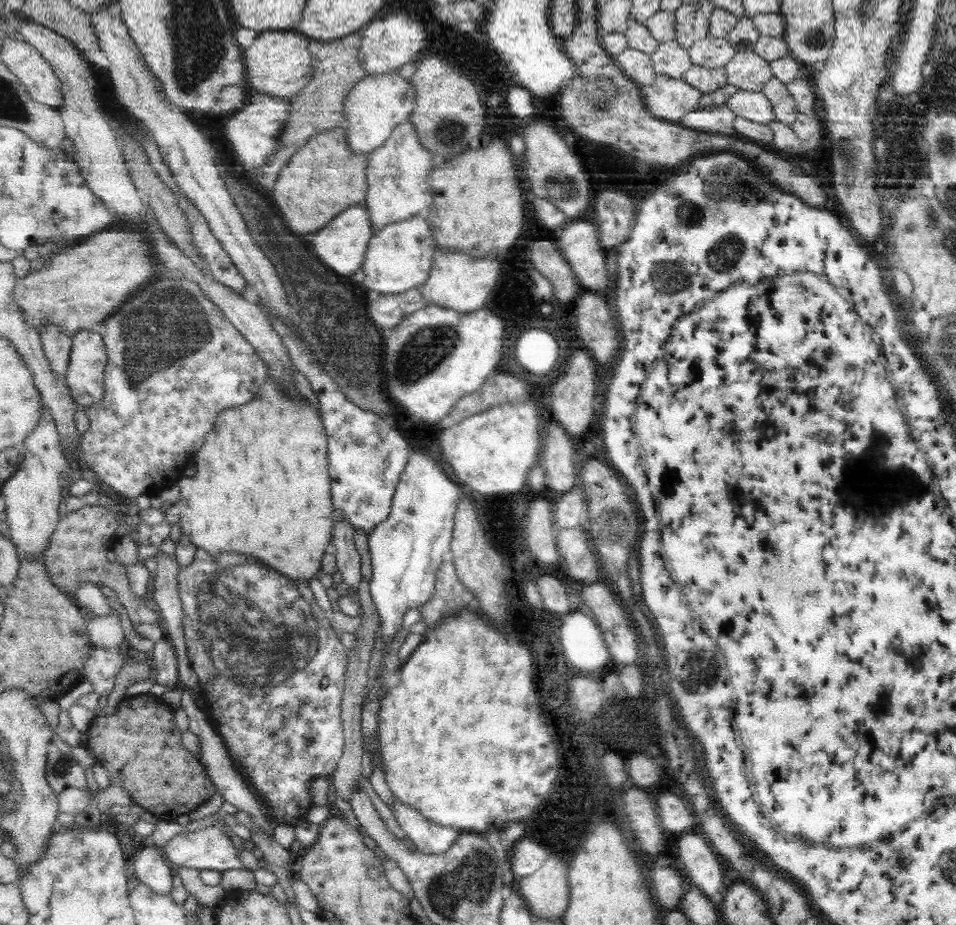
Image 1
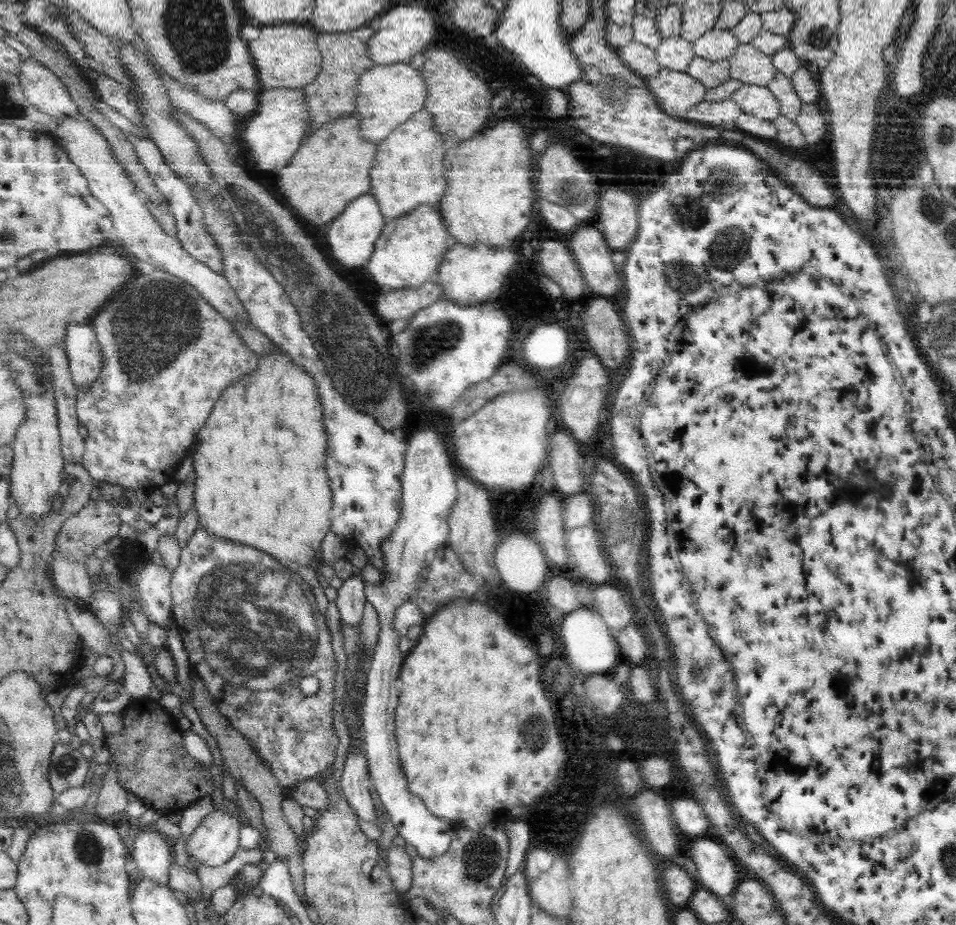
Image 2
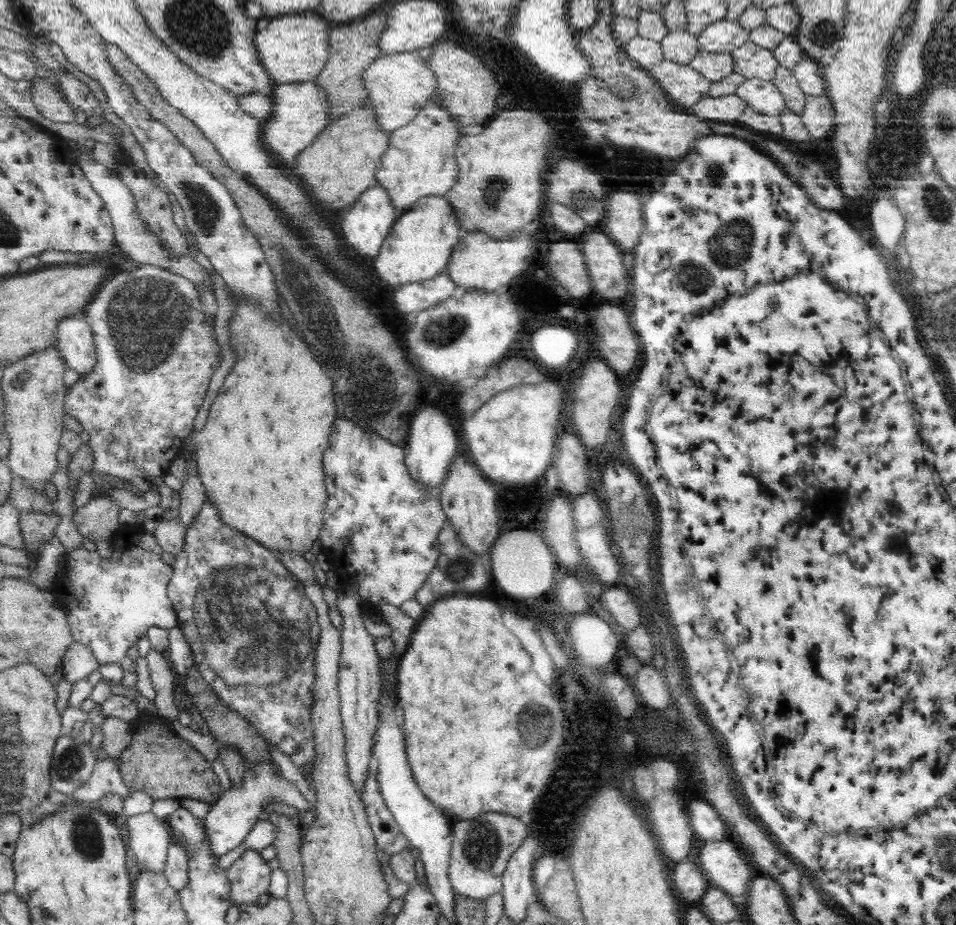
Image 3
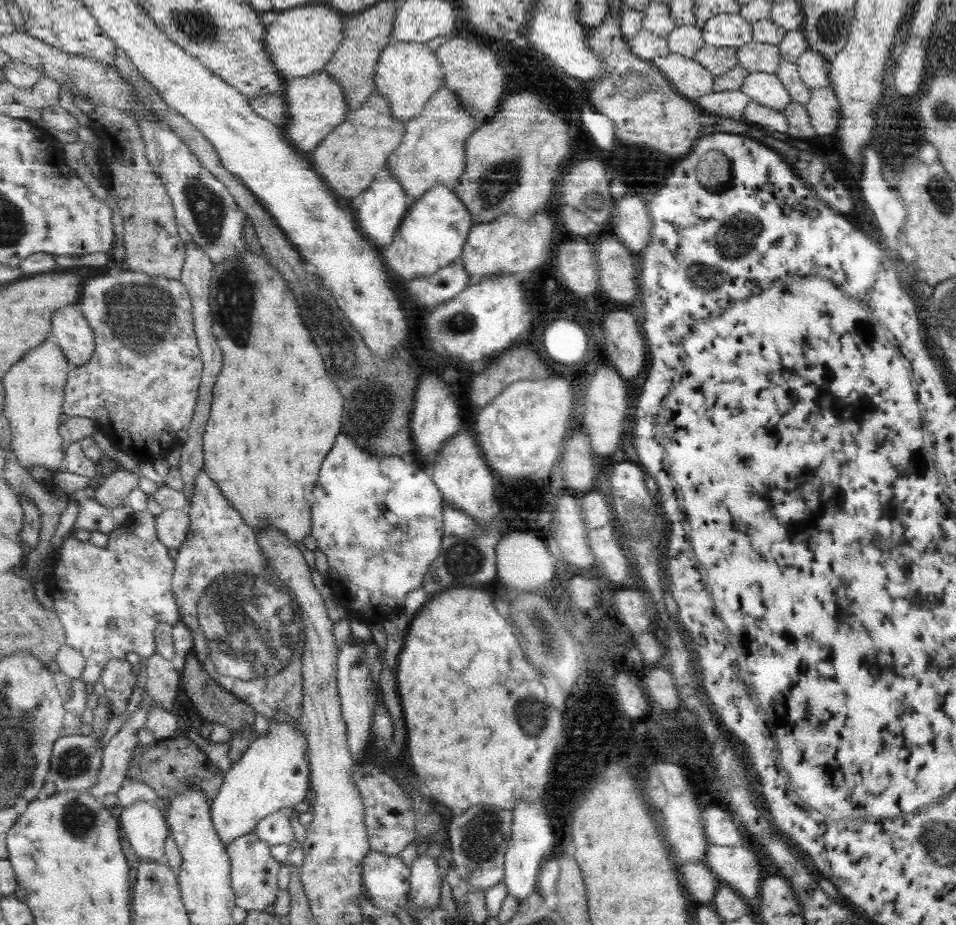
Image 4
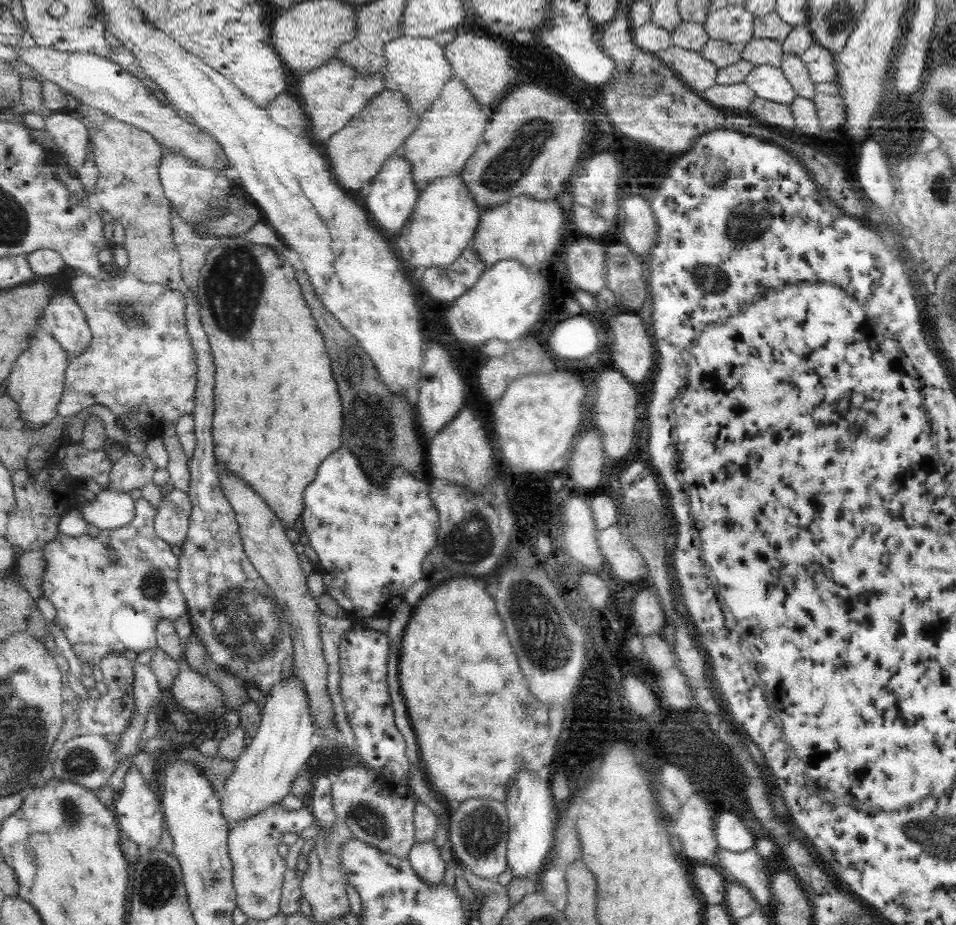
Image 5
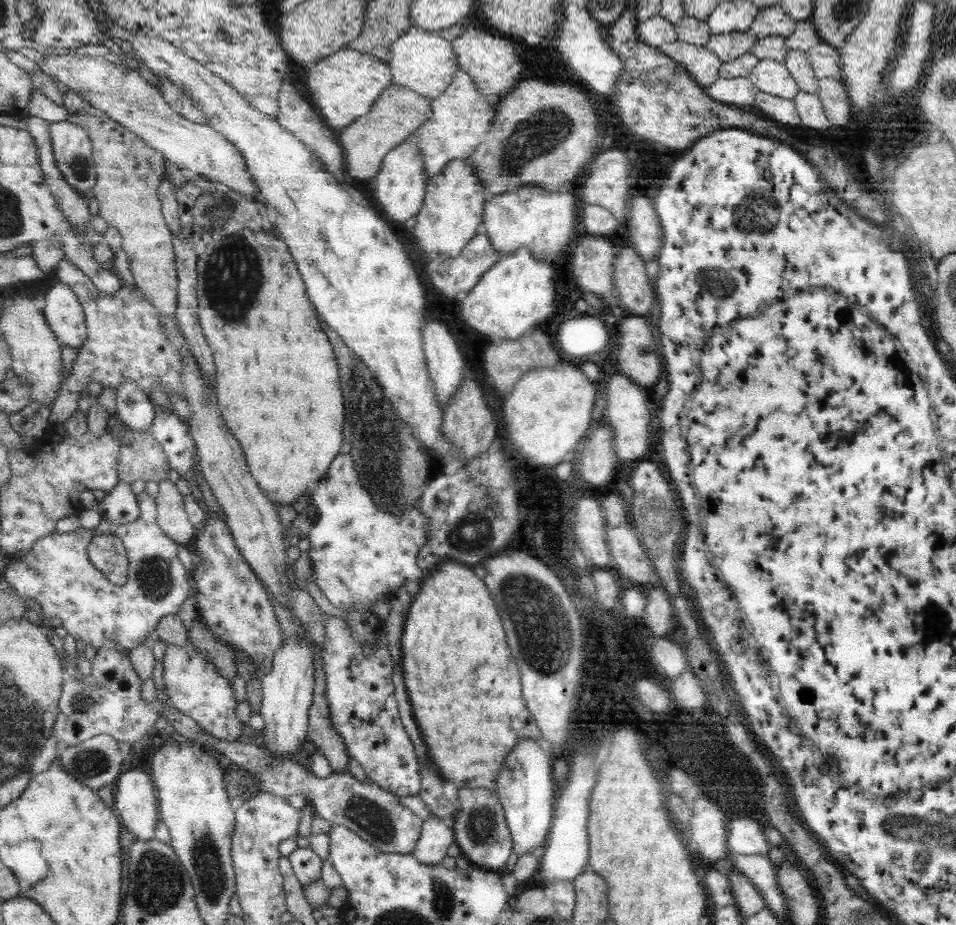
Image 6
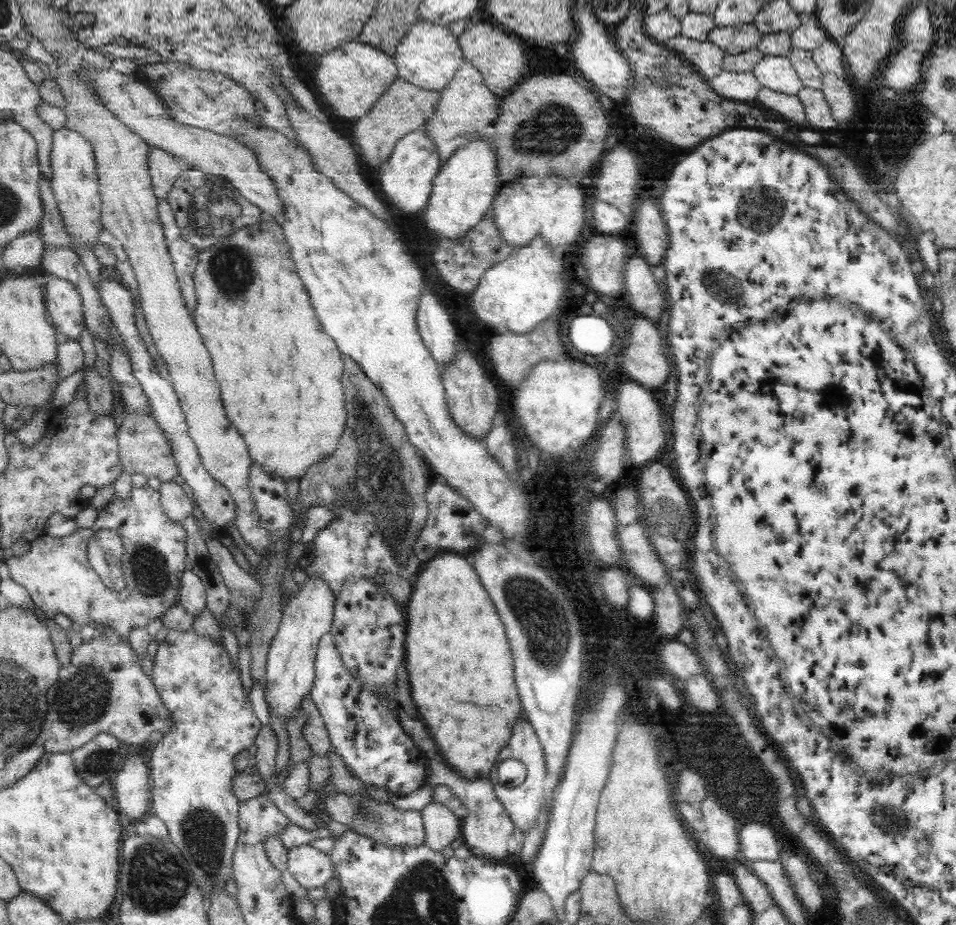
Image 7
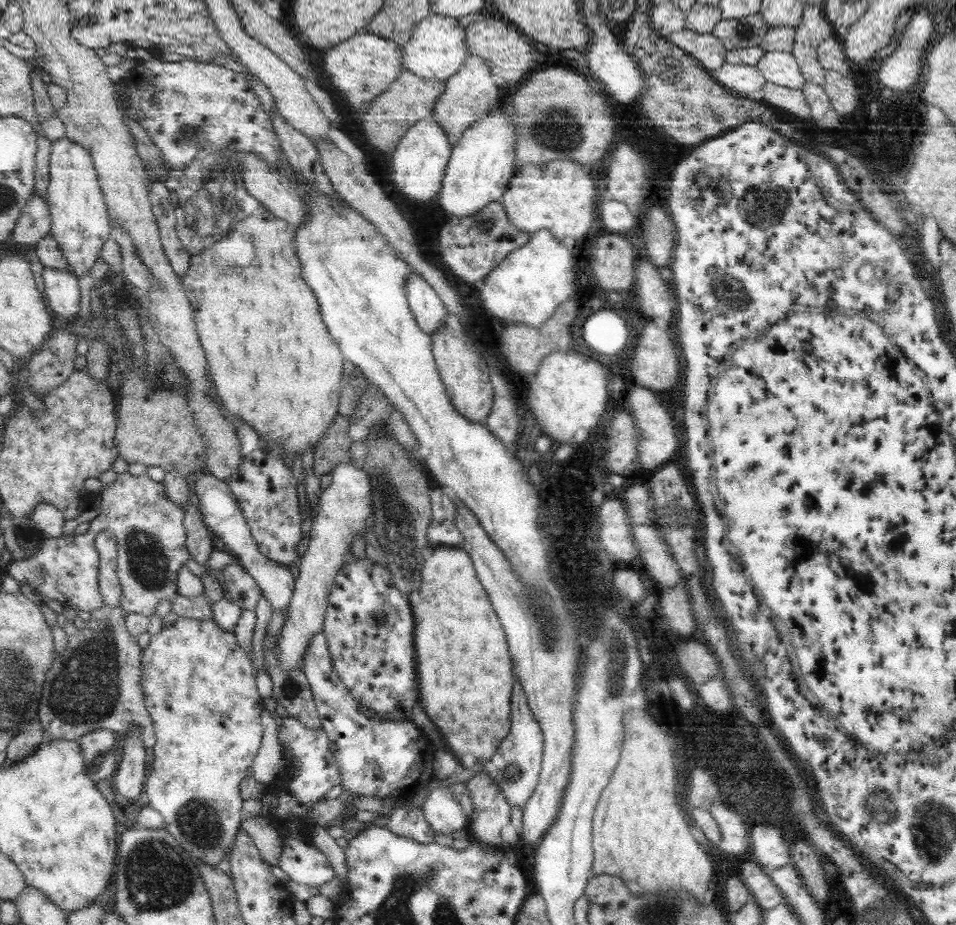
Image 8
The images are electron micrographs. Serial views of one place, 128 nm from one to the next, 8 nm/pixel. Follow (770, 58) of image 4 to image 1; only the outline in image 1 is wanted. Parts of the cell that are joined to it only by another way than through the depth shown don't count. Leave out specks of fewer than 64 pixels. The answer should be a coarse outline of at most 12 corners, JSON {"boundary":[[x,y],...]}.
{"boundary":[[752,50],[734,52],[726,84],[759,92],[772,77],[769,63]]}

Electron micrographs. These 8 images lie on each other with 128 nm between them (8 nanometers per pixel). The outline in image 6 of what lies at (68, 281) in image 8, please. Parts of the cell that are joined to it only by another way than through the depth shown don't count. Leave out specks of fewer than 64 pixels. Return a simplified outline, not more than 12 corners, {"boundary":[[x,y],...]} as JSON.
{"boundary":[[55,281],[45,318],[60,342],[81,349],[88,337],[78,294]]}

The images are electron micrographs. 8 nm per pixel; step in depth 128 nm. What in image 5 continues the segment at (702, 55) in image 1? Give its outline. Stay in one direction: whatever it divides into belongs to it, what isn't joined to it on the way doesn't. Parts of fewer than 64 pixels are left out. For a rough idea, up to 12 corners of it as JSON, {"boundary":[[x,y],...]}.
{"boundary":[[742,5],[711,11],[709,40],[746,44],[754,16]]}

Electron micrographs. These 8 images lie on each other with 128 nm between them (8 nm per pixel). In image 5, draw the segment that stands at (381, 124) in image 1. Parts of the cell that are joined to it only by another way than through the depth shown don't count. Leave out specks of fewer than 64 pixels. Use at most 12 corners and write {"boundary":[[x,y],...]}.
{"boundary":[[433,38],[386,45],[386,88],[423,114],[455,77]]}

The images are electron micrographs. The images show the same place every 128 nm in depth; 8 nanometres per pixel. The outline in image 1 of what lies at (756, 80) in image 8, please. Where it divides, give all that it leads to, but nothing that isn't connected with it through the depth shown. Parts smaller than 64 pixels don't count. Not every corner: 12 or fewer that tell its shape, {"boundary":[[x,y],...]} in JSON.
{"boundary":[[723,106],[689,112],[679,124],[732,134],[735,113]]}

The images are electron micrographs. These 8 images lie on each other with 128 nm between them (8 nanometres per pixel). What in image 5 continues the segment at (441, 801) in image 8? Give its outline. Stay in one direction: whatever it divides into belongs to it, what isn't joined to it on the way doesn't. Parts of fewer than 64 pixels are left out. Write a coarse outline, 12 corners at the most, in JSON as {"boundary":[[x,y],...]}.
{"boundary":[[435,840],[415,843],[408,858],[419,877],[441,884],[446,862]]}

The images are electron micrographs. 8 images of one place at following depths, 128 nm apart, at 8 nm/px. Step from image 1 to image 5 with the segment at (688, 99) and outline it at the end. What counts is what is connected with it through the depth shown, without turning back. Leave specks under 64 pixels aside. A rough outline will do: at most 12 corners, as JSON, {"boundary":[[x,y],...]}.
{"boundary":[[679,46],[655,56],[697,93],[715,84],[716,67]]}

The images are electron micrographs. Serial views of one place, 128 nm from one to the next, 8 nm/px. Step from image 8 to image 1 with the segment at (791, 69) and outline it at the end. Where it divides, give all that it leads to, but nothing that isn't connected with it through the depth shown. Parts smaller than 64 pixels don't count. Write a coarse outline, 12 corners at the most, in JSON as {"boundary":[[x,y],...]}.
{"boundary":[[737,89],[725,104],[751,122],[774,118],[761,91]]}

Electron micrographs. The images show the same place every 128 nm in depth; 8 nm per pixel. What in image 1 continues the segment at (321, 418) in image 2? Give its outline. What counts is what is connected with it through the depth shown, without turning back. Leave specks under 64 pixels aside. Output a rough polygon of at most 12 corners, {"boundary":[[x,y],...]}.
{"boundary":[[267,376],[223,410],[165,520],[197,549],[321,574],[317,408]]}

